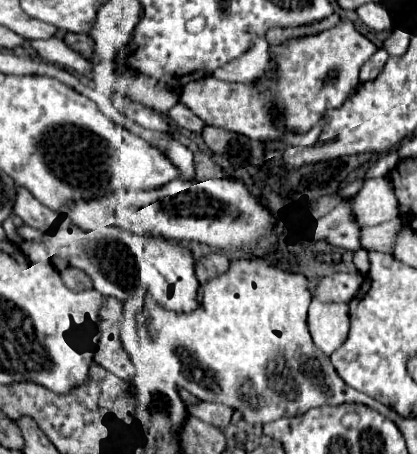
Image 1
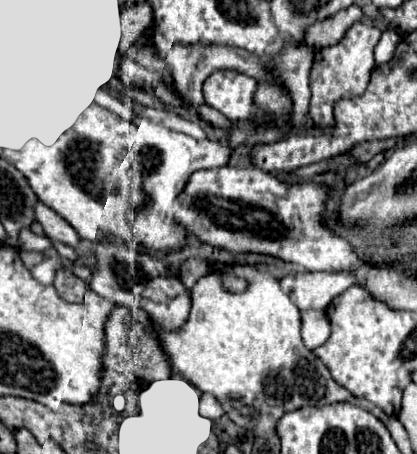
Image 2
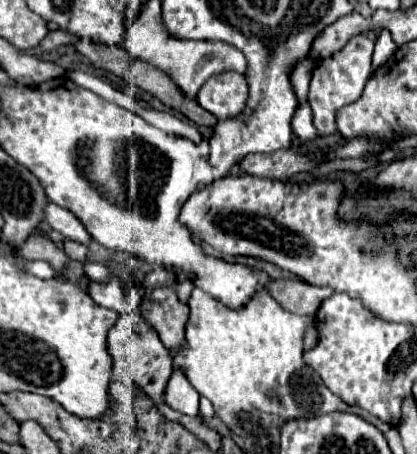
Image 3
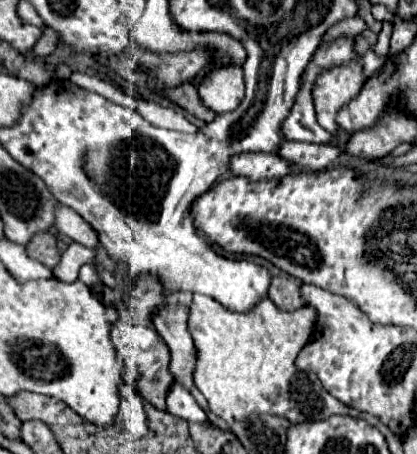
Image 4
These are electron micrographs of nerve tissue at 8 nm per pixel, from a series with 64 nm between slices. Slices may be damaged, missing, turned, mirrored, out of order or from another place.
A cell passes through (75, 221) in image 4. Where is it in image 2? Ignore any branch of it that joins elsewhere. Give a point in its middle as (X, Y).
(56, 228)

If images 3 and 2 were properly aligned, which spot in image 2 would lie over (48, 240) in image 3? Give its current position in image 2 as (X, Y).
(46, 247)

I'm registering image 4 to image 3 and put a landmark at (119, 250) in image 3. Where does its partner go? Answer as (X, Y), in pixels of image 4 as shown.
(119, 250)

